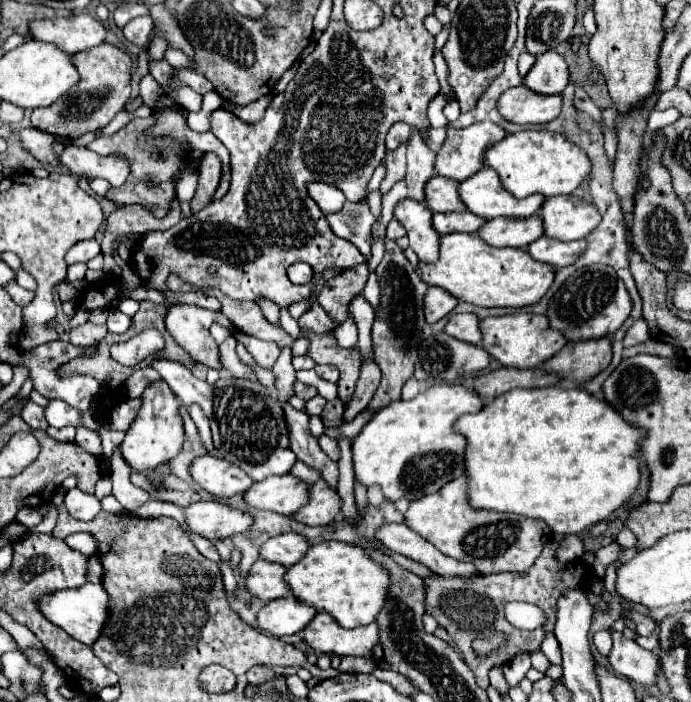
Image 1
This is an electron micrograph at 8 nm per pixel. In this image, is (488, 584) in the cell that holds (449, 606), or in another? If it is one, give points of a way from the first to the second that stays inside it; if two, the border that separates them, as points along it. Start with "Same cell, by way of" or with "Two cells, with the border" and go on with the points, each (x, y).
Same cell, by way of (469, 595)

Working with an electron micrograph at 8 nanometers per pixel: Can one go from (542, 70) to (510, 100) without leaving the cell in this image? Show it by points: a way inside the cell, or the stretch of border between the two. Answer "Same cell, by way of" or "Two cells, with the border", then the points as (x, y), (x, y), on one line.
Two cells, with the border (522, 84), (525, 84), (531, 91), (534, 91), (535, 93), (541, 95), (553, 96), (561, 94)

